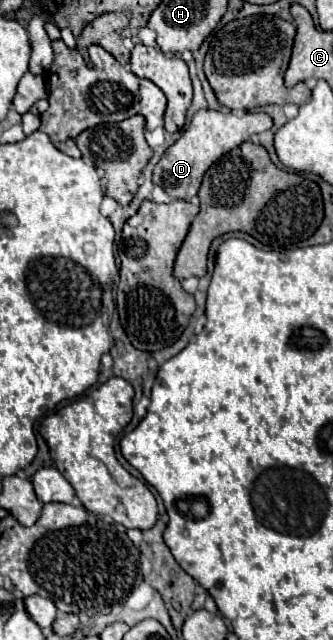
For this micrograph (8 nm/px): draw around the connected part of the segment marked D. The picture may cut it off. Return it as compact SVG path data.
M198 110L180 136L160 158L154 168L154 184L162 186L166 194L180 200L190 200L196 196L204 172L226 152L246 142L252 134L260 134L272 128L272 118L264 112L246 112L246 114L224 114L218 110Z

